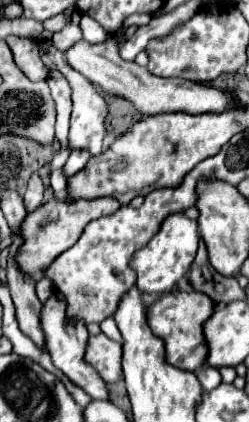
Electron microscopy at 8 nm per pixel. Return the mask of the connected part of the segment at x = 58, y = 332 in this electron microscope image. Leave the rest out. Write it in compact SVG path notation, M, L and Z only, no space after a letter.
M54 293L46 303L42 311L42 323L44 323L44 335L46 335L46 349L54 361L54 365L78 387L82 387L92 399L106 399L110 401L110 391L104 383L104 379L98 375L98 371L86 361L86 345L88 345L88 331L86 325L78 319L66 317L66 303L60 297L60 293Z

